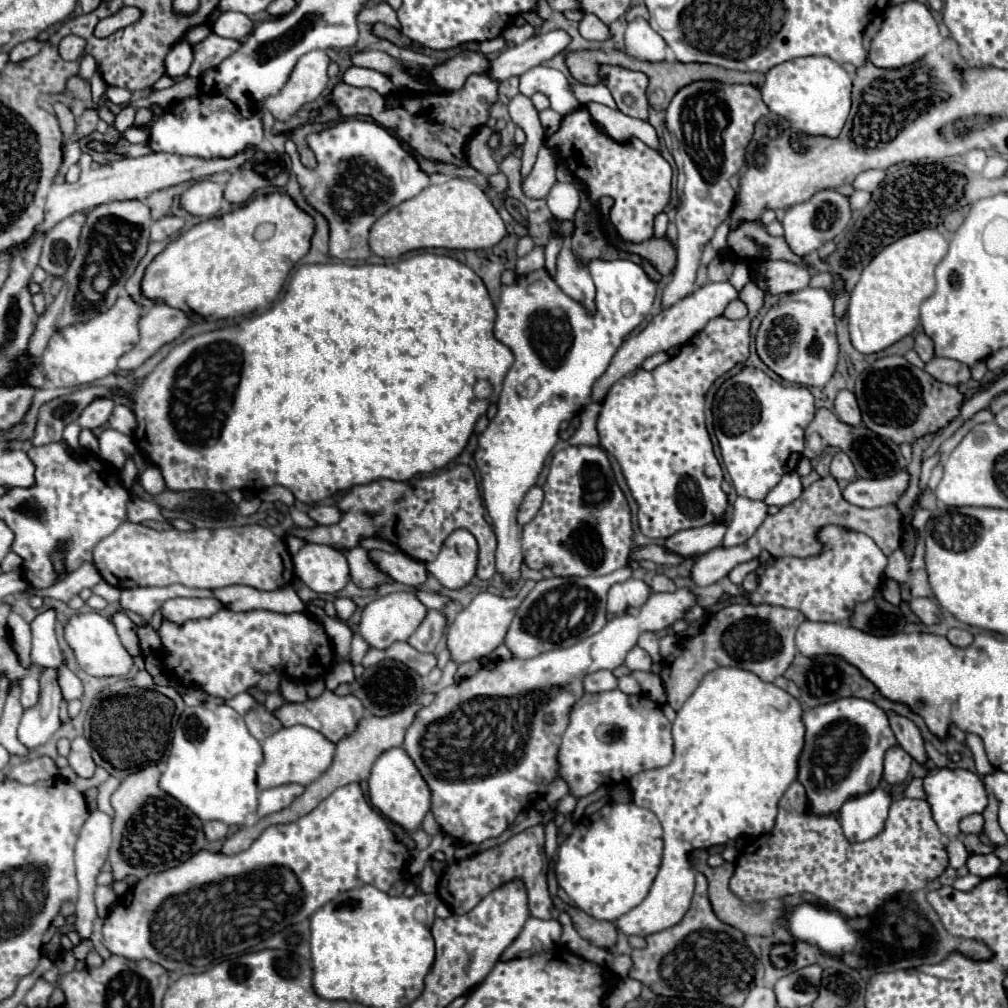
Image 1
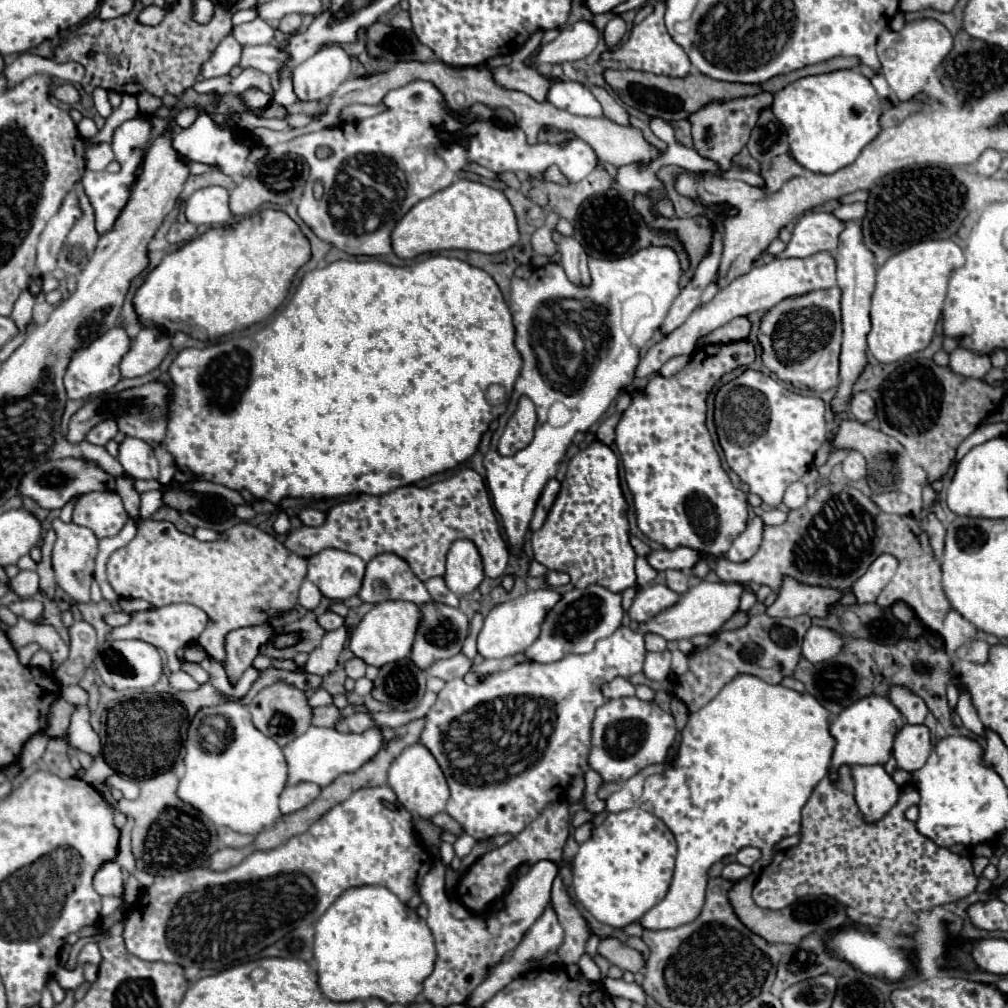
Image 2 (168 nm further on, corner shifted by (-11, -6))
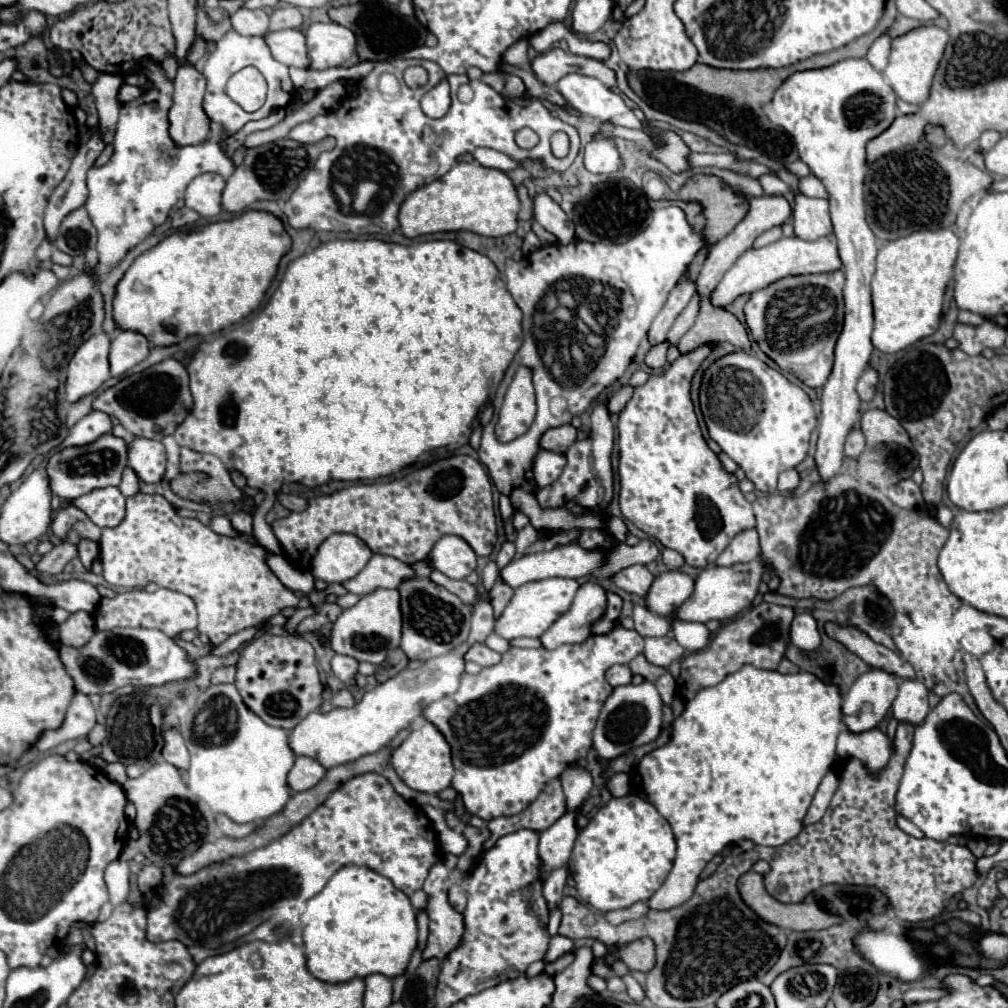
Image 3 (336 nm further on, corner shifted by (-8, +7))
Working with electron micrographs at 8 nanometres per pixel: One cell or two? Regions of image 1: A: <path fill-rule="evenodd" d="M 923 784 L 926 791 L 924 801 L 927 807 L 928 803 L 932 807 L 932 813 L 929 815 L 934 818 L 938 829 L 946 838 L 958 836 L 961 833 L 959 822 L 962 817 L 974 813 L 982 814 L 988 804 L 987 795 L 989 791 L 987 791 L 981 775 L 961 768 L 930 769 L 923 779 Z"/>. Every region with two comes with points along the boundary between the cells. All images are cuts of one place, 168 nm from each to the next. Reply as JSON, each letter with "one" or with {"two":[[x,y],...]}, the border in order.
{"A":"one"}

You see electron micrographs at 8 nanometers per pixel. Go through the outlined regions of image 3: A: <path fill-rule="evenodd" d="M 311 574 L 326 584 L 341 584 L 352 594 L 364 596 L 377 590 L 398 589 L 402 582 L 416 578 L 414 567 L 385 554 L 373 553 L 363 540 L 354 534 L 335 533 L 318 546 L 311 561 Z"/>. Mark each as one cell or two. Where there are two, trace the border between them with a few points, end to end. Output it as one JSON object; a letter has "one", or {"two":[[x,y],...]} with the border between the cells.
{"A":{"two":[[373,553],[357,574],[342,584]]}}

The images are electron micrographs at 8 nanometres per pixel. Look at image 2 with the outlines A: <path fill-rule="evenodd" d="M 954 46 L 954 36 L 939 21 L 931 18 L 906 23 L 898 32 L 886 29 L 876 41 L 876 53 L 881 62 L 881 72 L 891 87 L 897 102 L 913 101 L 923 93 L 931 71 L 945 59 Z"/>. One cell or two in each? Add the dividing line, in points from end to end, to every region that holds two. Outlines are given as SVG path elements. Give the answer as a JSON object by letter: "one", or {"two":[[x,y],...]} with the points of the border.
{"A":"one"}

